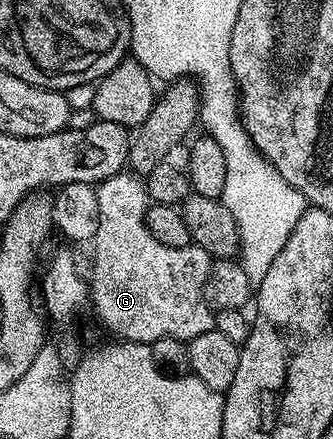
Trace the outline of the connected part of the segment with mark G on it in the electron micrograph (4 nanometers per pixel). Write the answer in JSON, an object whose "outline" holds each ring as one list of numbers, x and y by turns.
{"outline":[[133,173,112,175,103,180,95,190,98,199,98,225,96,236,90,243,90,307,91,310,96,310,101,325,117,340,149,345,158,341,158,337,178,337,189,341,213,330,214,311,203,295,203,287,214,262,212,256,206,253,206,249,195,245,162,245,162,241,152,236,146,222,150,200,145,180,141,176]]}

